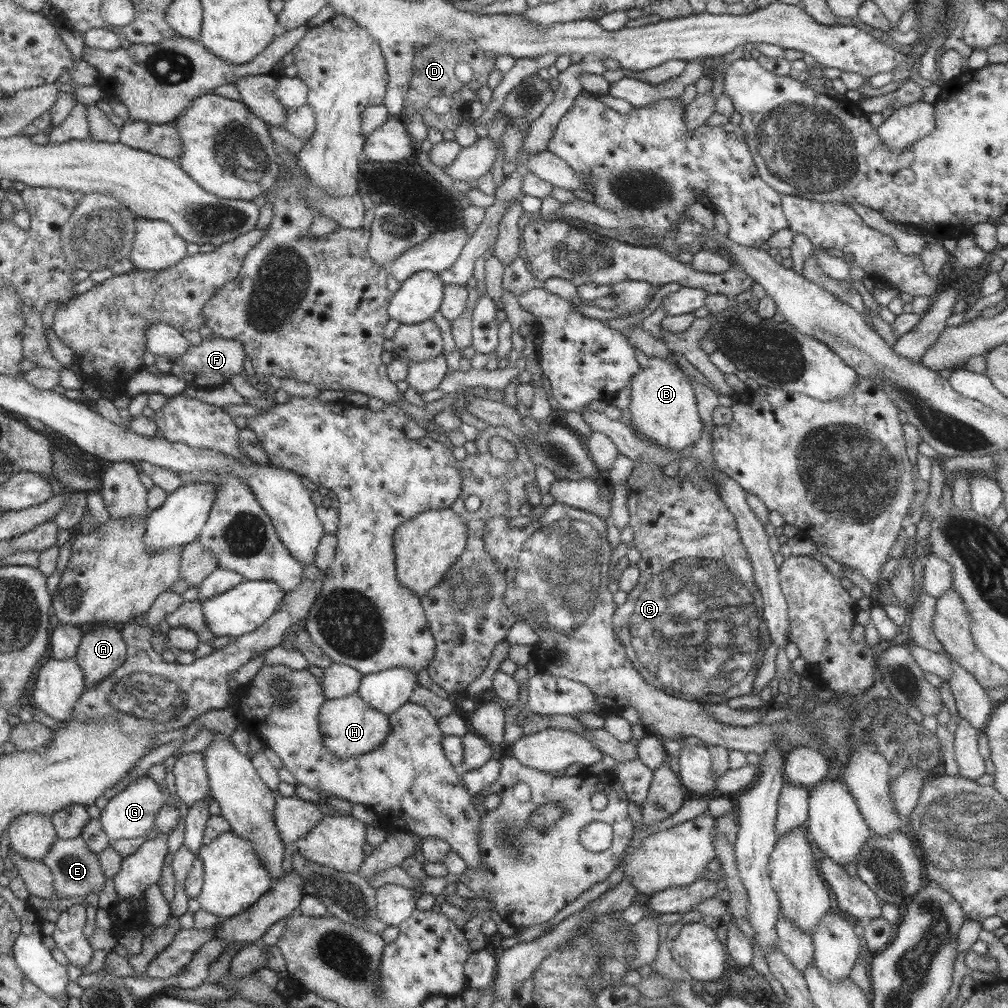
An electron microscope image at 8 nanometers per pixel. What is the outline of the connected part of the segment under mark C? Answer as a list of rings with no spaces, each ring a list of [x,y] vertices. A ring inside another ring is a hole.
[[[635,461],[630,475],[626,478],[627,491],[625,506],[629,516],[625,526],[625,536],[628,542],[639,551],[639,560],[636,567],[639,569],[639,582],[626,593],[626,600],[621,607],[617,607],[613,616],[613,628],[615,637],[625,648],[626,658],[641,674],[642,679],[652,688],[662,689],[666,694],[672,694],[675,698],[686,701],[696,701],[699,704],[725,703],[733,697],[745,696],[752,692],[755,679],[759,673],[759,666],[766,656],[769,636],[765,619],[762,616],[762,594],[754,583],[753,565],[742,543],[733,514],[729,511],[720,497],[715,483],[710,481],[710,474],[699,467],[693,467],[686,471],[686,476],[667,477],[663,475],[662,467],[655,463],[642,463]]]

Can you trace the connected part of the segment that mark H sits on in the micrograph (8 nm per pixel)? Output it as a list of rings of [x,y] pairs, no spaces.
[[[357,693],[327,699],[320,707],[319,732],[323,745],[336,757],[357,756],[379,747],[390,733],[388,715],[370,707]]]

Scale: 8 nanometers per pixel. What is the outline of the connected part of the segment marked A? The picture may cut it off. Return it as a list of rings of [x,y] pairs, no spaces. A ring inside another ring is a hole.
[[[98,626],[86,631],[78,656],[83,668],[87,689],[98,686],[127,661],[128,645],[123,638],[122,627]]]

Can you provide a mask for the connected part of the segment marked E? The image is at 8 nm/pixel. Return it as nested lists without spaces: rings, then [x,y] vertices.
[[[82,836],[69,840],[57,839],[47,856],[42,860],[55,876],[55,890],[58,896],[64,898],[84,897],[89,892],[103,890],[103,884],[107,882],[101,866],[97,861],[97,853],[90,849]]]

